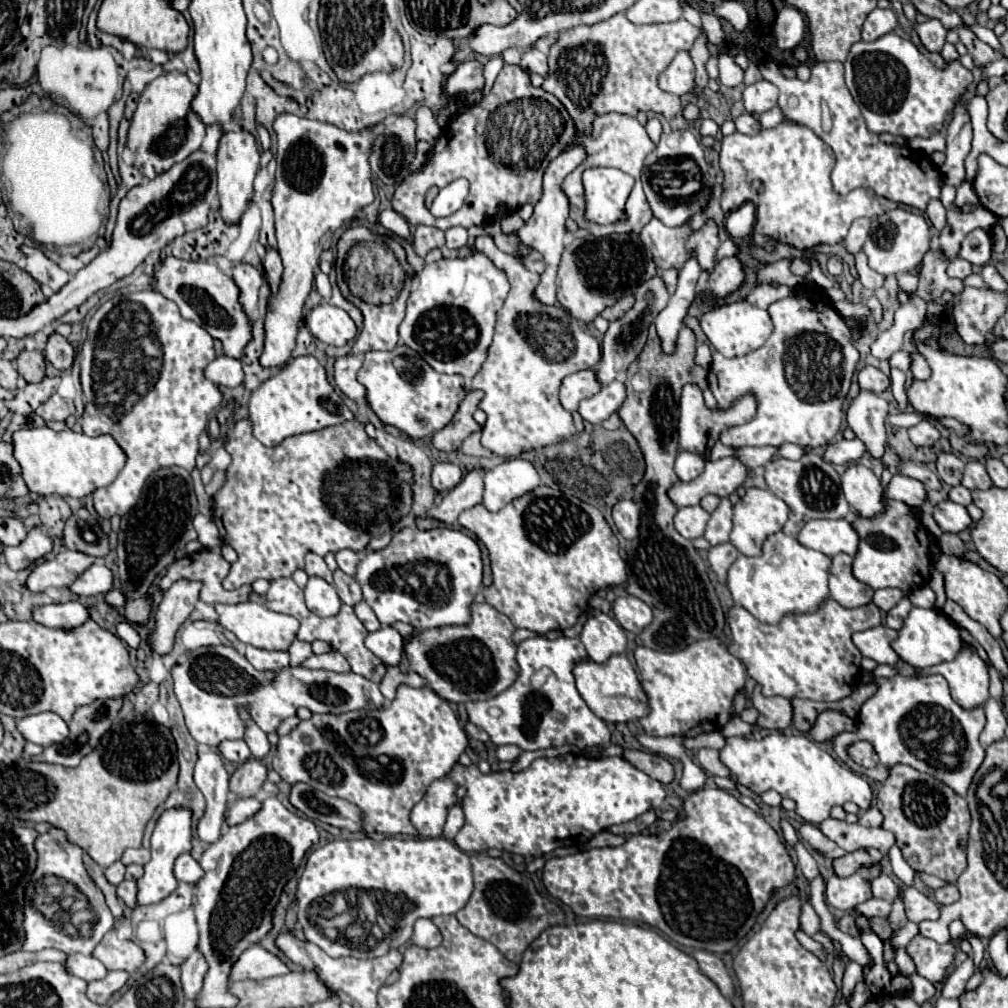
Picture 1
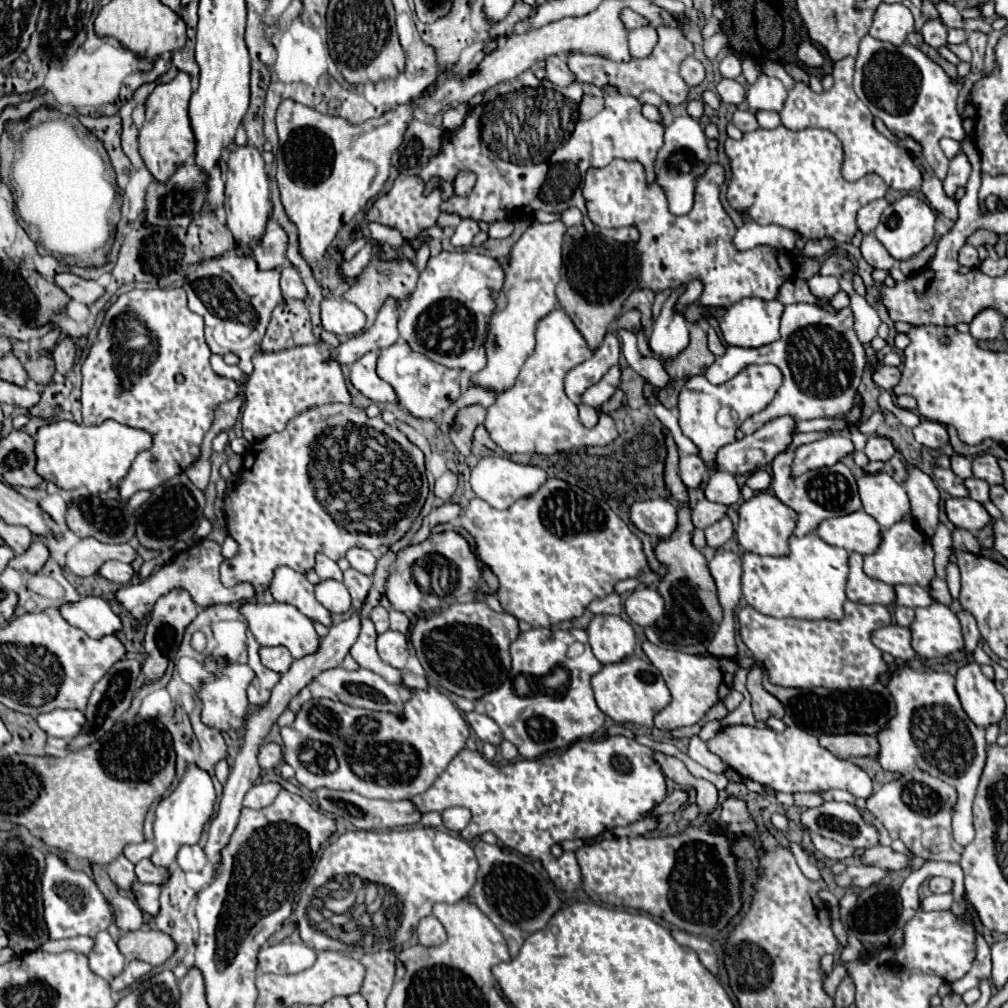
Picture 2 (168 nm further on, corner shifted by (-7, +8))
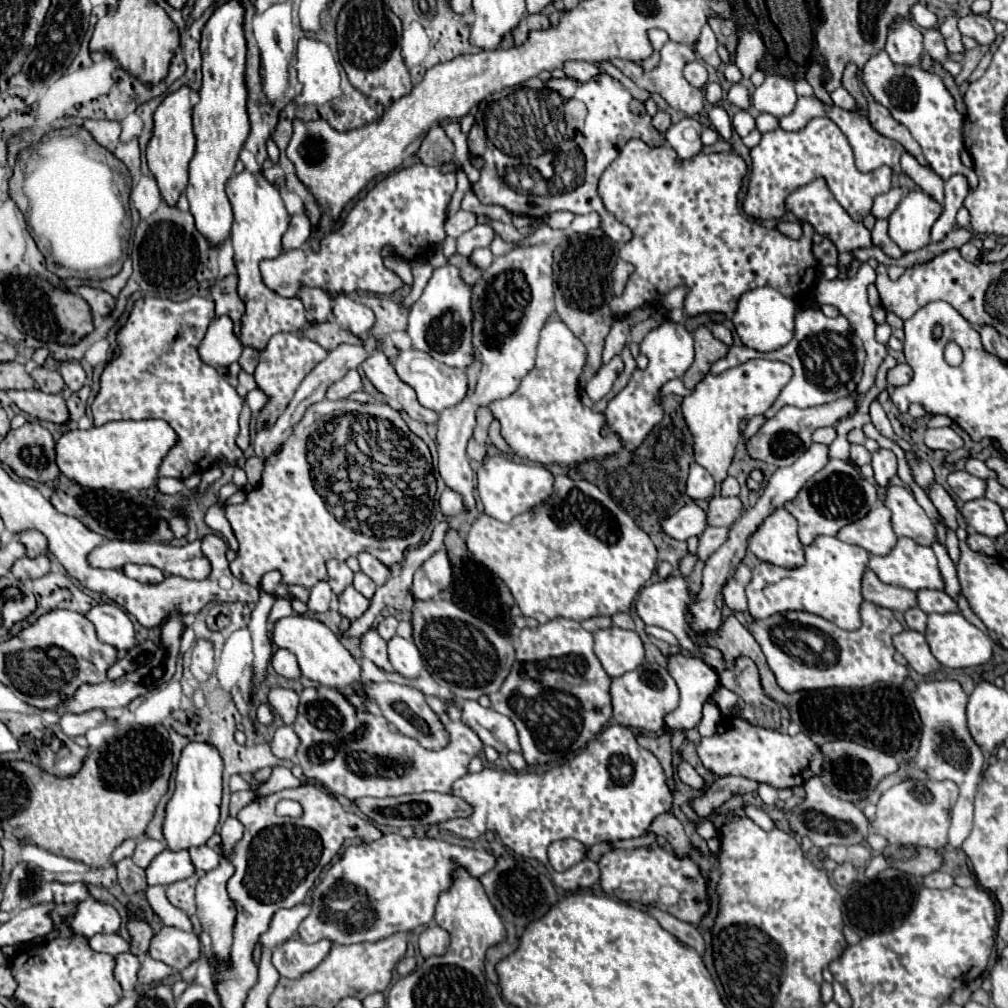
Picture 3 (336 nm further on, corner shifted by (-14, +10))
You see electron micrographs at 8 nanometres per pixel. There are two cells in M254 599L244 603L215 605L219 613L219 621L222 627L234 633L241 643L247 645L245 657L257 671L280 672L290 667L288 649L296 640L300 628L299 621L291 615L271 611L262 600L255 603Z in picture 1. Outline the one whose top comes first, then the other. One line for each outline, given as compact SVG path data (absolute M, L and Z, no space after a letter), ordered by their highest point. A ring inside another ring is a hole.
M254 599L244 603L215 605L221 626L234 633L245 645L267 651L288 651L290 645L296 640L300 628L299 621L291 615L271 611L262 600L255 603Z
M247 645L245 647L245 657L257 671L264 673L280 672L286 667L290 667L288 651L267 651Z

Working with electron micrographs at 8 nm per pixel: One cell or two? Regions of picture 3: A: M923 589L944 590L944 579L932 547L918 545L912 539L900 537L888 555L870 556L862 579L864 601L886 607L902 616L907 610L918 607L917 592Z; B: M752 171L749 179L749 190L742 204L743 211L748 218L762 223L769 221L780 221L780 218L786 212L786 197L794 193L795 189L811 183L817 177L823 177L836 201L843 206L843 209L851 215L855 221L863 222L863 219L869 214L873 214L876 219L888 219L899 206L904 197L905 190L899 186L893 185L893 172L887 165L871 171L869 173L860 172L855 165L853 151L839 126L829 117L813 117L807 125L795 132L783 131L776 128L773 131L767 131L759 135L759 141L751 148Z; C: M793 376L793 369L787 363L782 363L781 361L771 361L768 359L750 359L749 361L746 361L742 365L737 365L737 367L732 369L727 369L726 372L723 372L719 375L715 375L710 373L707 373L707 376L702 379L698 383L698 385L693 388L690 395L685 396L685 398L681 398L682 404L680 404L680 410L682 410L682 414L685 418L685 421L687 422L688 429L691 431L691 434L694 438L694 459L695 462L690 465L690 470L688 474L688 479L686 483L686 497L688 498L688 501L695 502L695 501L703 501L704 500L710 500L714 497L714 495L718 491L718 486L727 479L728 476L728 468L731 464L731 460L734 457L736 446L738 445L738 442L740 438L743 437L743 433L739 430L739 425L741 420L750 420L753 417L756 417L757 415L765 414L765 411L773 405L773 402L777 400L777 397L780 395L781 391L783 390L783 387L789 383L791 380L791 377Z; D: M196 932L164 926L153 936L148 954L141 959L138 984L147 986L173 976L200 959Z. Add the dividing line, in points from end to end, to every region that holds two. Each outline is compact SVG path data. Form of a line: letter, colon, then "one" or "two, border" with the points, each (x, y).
A: two, border (868, 568), (884, 582), (895, 586), (902, 586), (916, 592)
B: two, border (892, 184), (885, 192), (882, 192), (873, 200), (871, 213)
C: two, border (695, 462), (700, 464), (718, 485)
D: two, border (147, 954), (168, 964), (176, 971)

